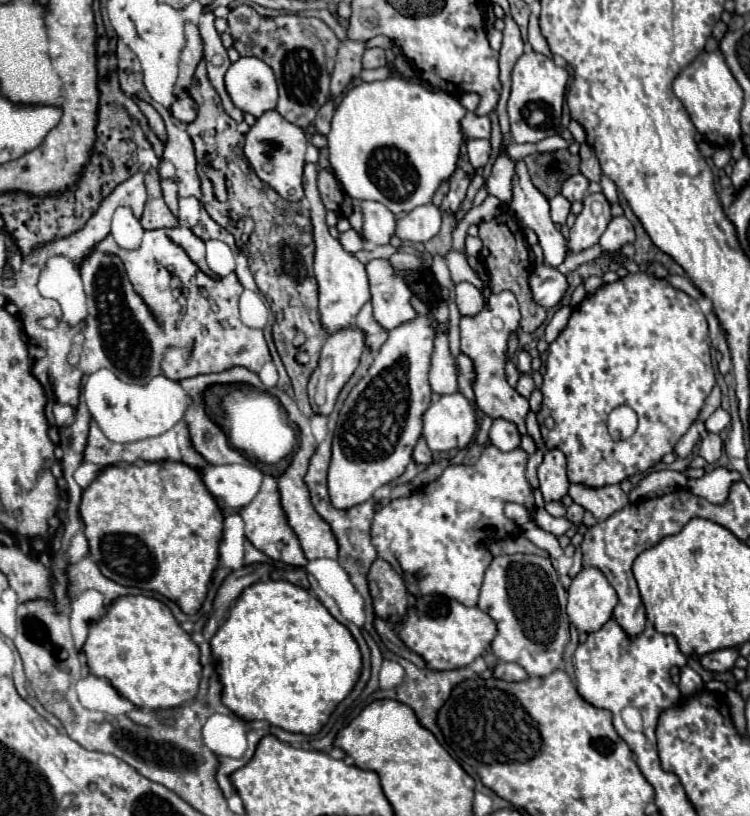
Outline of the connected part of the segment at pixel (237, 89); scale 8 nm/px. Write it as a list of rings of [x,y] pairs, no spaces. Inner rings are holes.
[[[245,56],[233,62],[225,74],[225,88],[233,104],[259,118],[277,104],[277,82],[271,68],[255,58]]]

